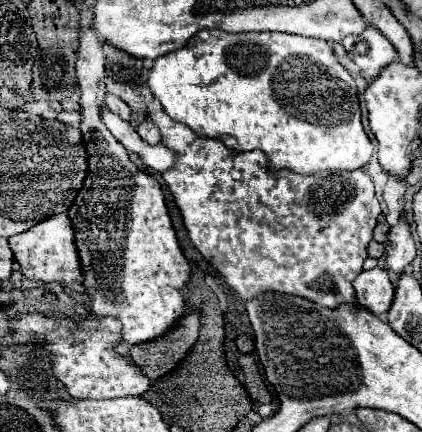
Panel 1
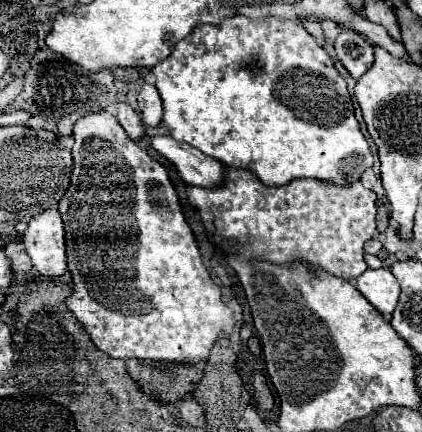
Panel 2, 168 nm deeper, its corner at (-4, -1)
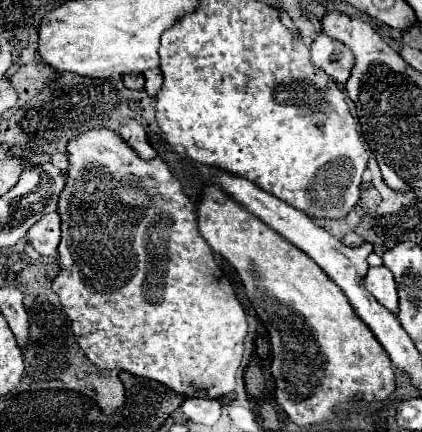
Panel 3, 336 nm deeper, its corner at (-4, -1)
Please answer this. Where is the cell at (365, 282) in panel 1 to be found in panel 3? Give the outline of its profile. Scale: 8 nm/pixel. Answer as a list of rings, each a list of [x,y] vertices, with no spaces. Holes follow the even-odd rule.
[[[369,267],[365,275],[365,289],[391,313],[397,313],[397,285],[387,267]]]

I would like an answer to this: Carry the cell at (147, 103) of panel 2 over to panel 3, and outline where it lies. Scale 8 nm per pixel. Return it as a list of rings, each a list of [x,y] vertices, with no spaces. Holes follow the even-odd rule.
[[[149,69],[149,71],[145,71],[143,75],[145,75],[145,93],[147,93],[149,97],[155,97],[155,95],[159,93],[161,81],[163,81],[161,71],[159,71],[159,69]]]

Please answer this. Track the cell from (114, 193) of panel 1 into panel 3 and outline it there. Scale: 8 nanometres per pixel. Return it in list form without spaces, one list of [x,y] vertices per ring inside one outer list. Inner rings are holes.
[[[91,129],[83,131],[67,143],[69,169],[63,191],[59,193],[57,213],[61,215],[61,245],[59,245],[59,263],[61,273],[53,281],[53,291],[59,295],[65,313],[71,319],[71,329],[77,337],[79,347],[85,351],[87,359],[101,369],[123,369],[139,377],[147,377],[167,385],[169,389],[185,397],[223,397],[235,389],[235,371],[243,355],[243,339],[247,335],[247,317],[237,301],[233,287],[223,271],[215,265],[213,251],[199,233],[195,205],[181,191],[181,183],[171,175],[167,163],[161,157],[141,159],[135,155],[135,149],[123,141],[123,137],[109,129]]]

